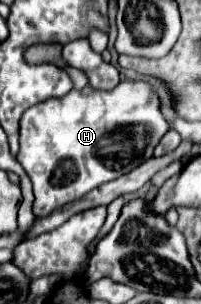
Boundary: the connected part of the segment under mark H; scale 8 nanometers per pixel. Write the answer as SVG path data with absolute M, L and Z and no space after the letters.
M121 81L113 91L99 91L93 87L79 91L73 89L65 97L45 99L29 107L21 117L17 161L33 183L33 215L51 215L57 207L81 199L101 183L113 181L129 173L133 167L139 167L145 163L145 159L153 157L153 151L165 131L169 131L169 123L163 119L159 97L153 93L147 81Z

